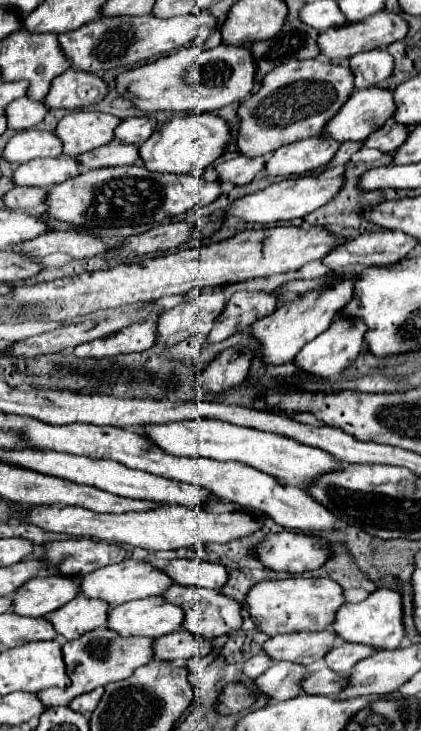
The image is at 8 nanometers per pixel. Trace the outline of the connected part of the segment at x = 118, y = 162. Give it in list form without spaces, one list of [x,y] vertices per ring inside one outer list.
[[[113,140],[97,150],[89,150],[89,154],[77,156],[83,170],[89,168],[103,168],[103,166],[133,166],[139,160],[139,146],[137,144],[121,144]]]

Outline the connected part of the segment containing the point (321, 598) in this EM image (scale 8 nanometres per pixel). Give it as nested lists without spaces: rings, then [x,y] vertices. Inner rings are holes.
[[[285,578],[253,586],[253,590],[249,590],[247,604],[257,628],[269,636],[275,636],[293,630],[331,630],[339,606],[345,604],[345,596],[343,588],[331,578]]]

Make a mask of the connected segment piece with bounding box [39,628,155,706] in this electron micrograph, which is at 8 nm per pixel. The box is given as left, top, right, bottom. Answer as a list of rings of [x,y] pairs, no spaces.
[[[97,628],[91,630],[75,640],[69,640],[63,644],[63,658],[67,664],[67,674],[71,678],[71,686],[69,688],[47,688],[43,692],[39,692],[39,698],[47,704],[47,706],[61,706],[61,704],[69,704],[75,696],[91,692],[99,686],[107,686],[109,682],[119,682],[123,678],[129,678],[129,674],[139,668],[145,666],[147,662],[153,660],[153,638],[145,638],[145,636],[121,636],[111,628]]]

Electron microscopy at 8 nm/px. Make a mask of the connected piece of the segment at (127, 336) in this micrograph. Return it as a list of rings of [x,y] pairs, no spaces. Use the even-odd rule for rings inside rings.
[[[141,322],[131,324],[111,336],[81,344],[75,348],[75,356],[79,358],[113,358],[123,352],[143,352],[157,344],[157,324]]]

